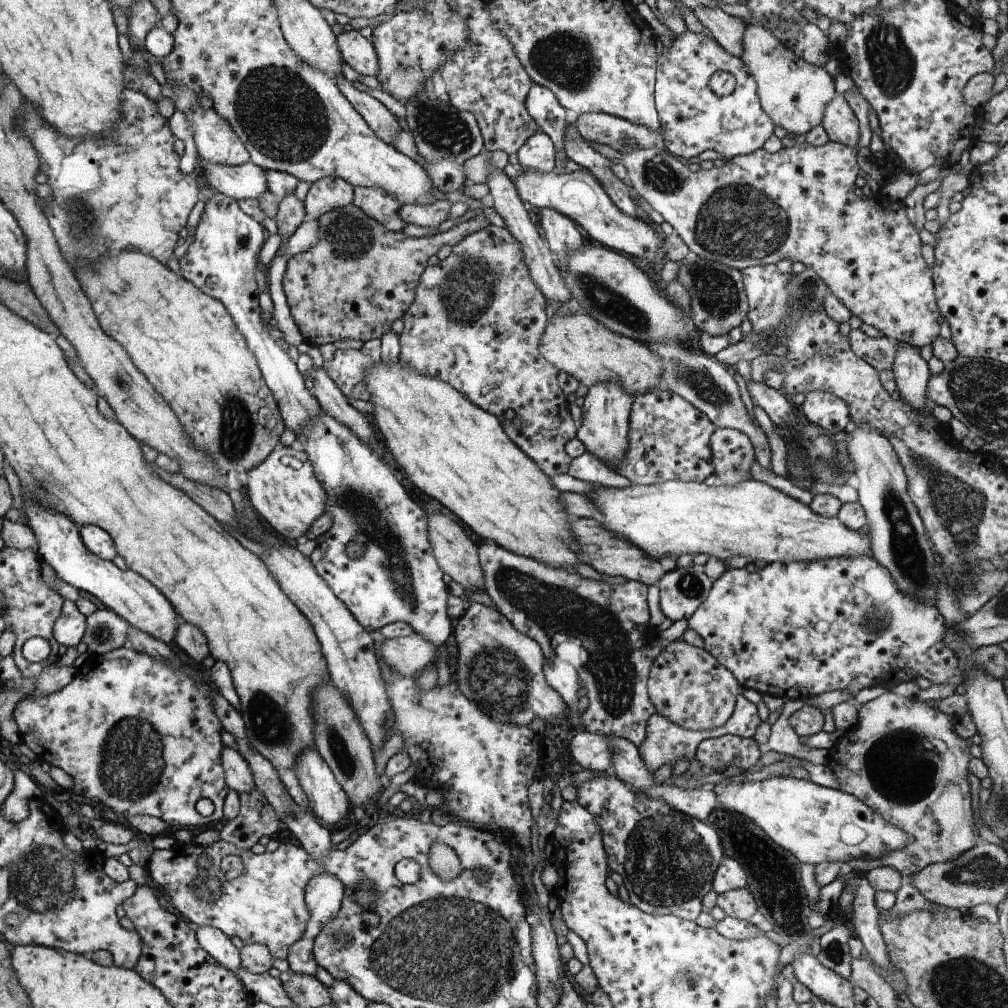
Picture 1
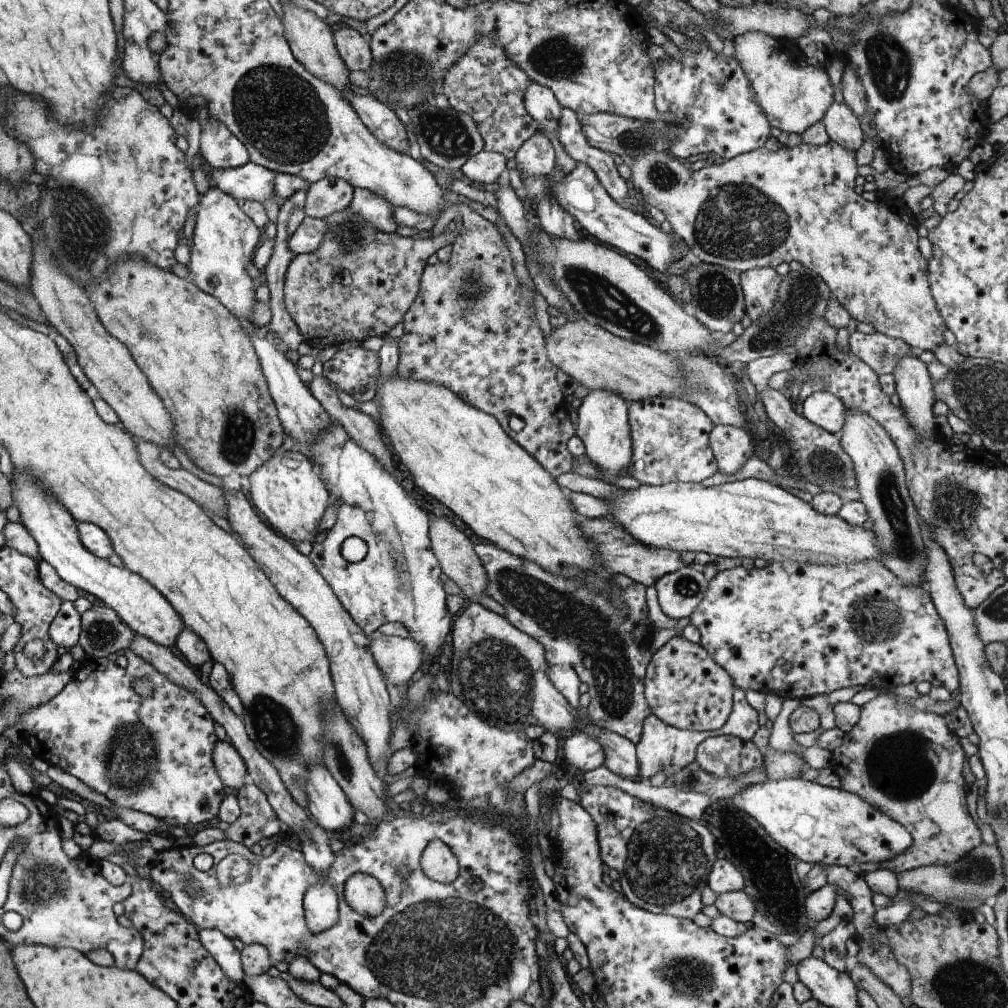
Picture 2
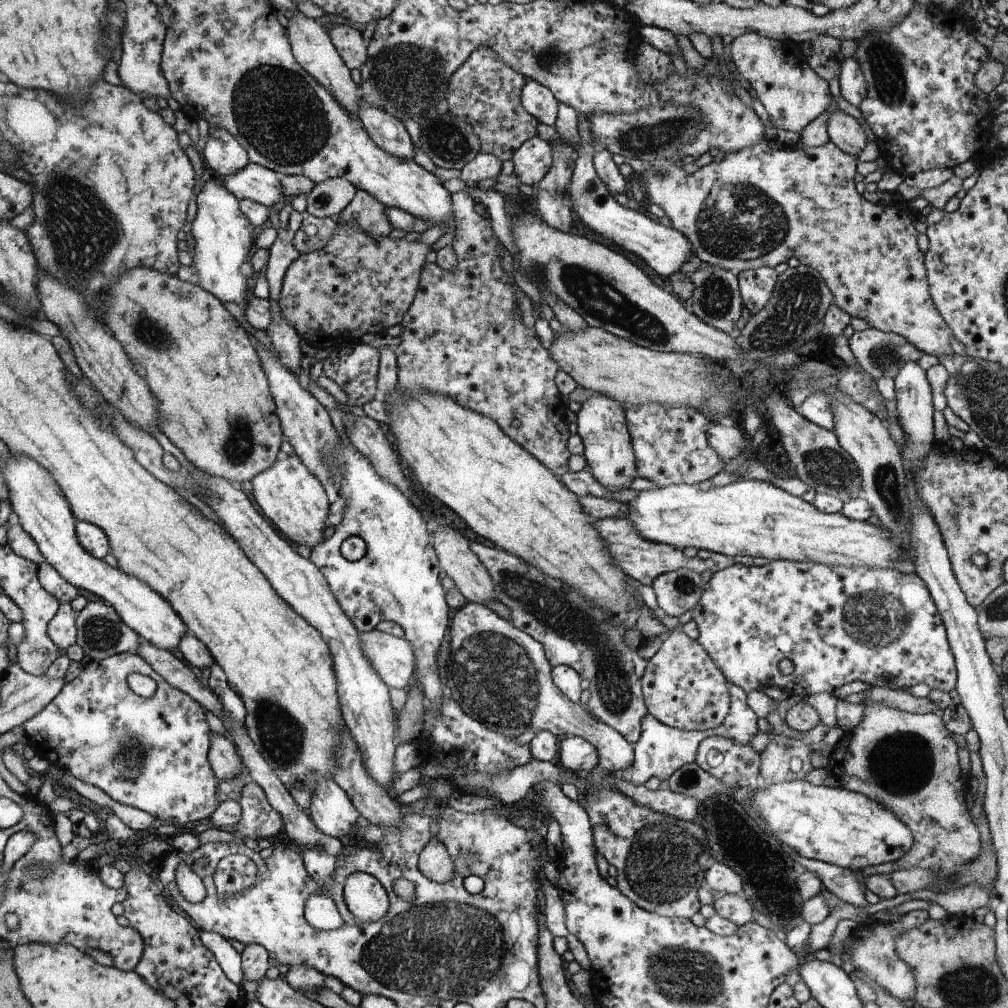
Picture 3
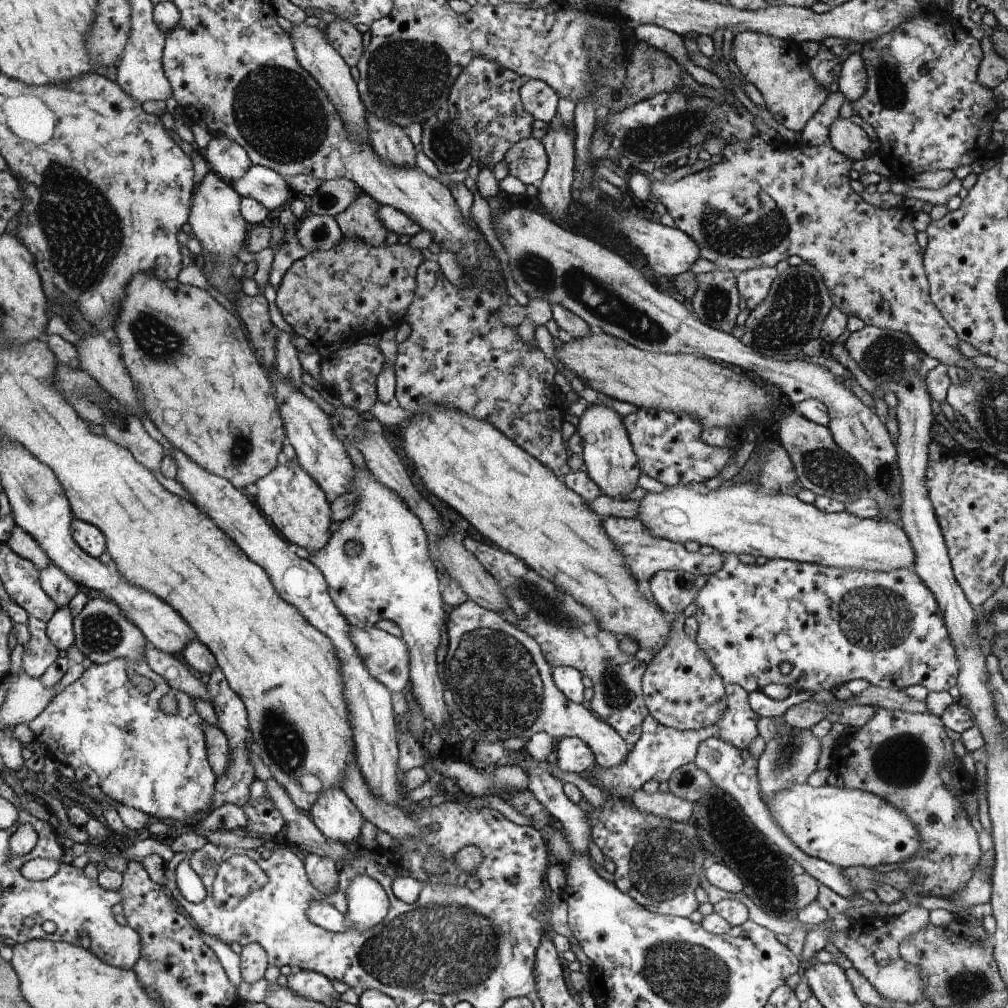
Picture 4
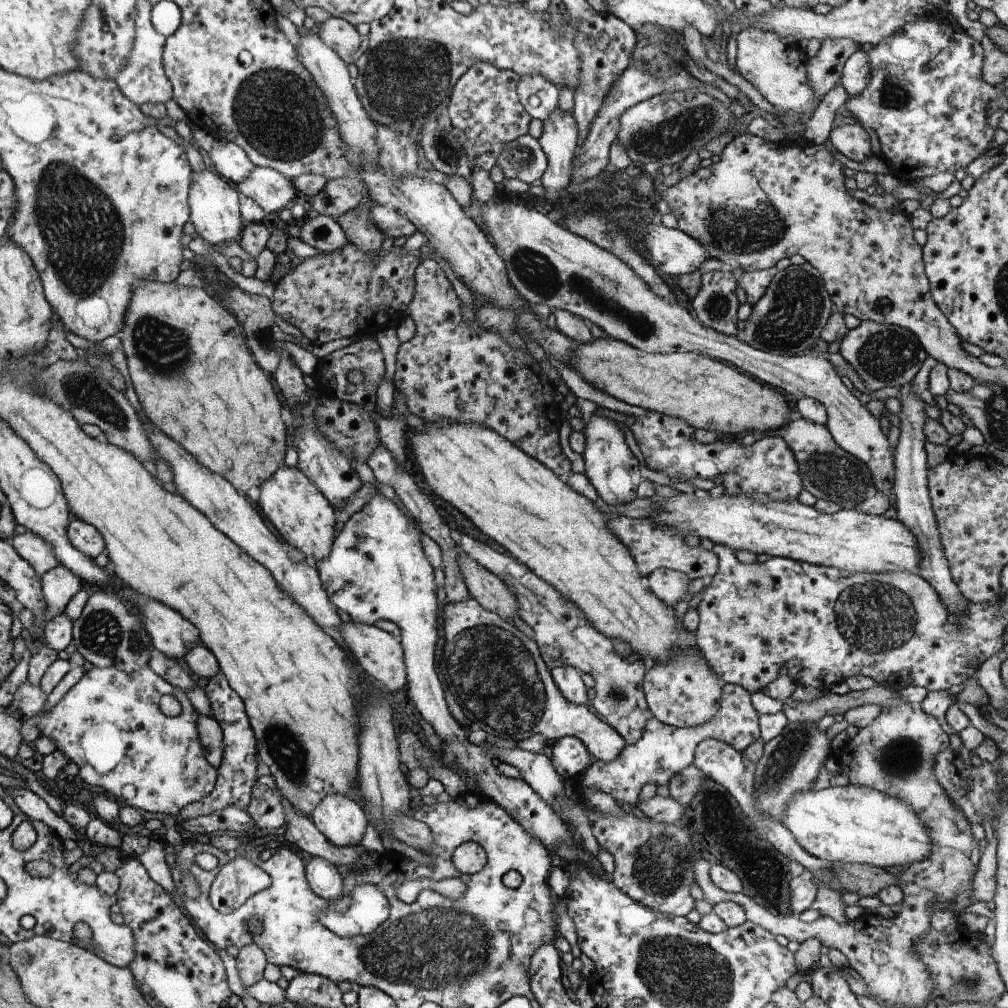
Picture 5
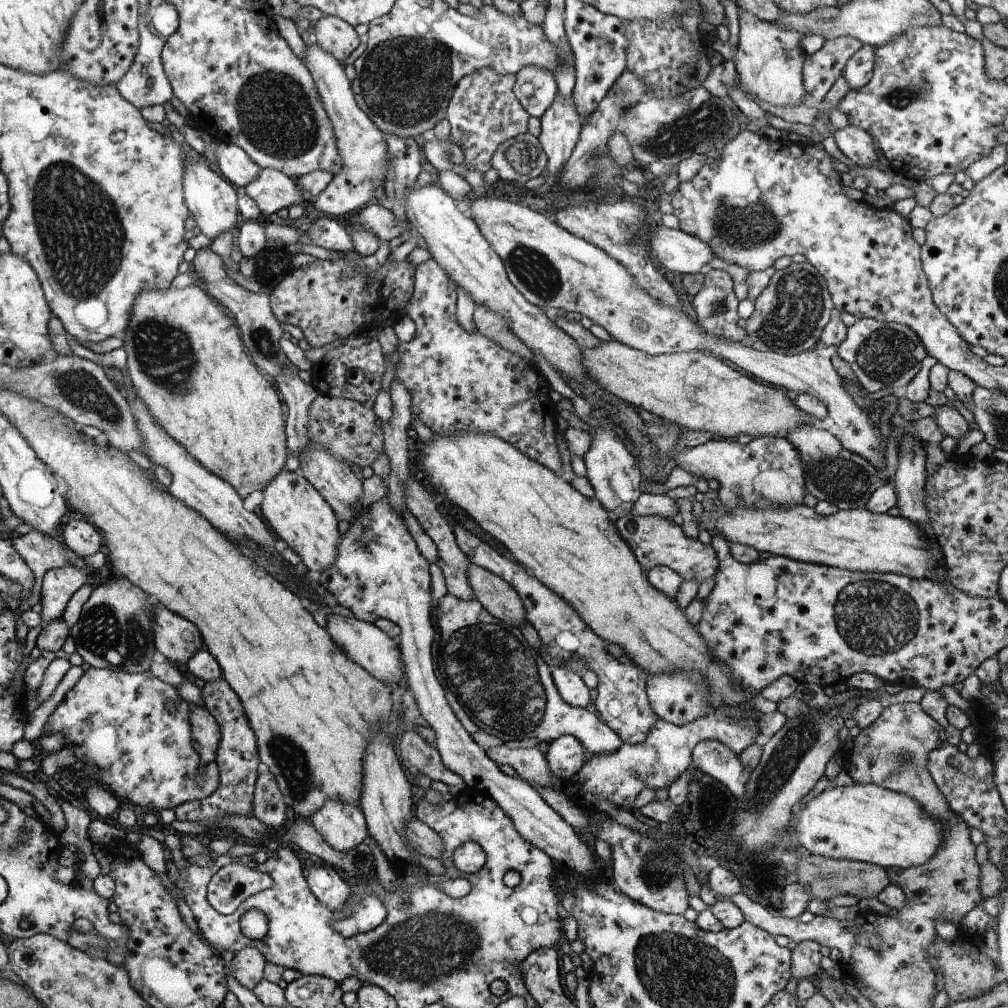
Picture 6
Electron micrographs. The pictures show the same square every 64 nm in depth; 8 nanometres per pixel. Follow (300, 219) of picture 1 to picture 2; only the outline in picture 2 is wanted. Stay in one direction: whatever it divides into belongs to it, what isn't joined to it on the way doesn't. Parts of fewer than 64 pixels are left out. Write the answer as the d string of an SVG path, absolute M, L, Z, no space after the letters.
M285 199L281 202L278 213L278 221L276 223L276 236L274 238L275 243L273 253L270 261L263 270L264 276L266 277L266 283L270 290L271 321L267 327L268 330L272 332L273 340L276 344L280 347L284 347L285 351L288 352L289 355L294 355L292 360L298 357L298 346L301 342L303 342L303 338L298 330L298 326L294 324L294 320L292 320L292 318L290 318L290 314L286 312L286 306L284 306L283 286L288 265L296 256L296 254L290 250L289 240L300 228L300 224L302 224L305 216L306 214L304 209L296 206L291 199Z

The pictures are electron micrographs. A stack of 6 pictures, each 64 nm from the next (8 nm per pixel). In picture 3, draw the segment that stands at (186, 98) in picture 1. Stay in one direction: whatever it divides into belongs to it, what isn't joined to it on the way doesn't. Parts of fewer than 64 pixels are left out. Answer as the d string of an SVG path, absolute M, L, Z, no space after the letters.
M209 128L208 142L201 153L211 175L232 176L250 162L246 149L224 128Z

